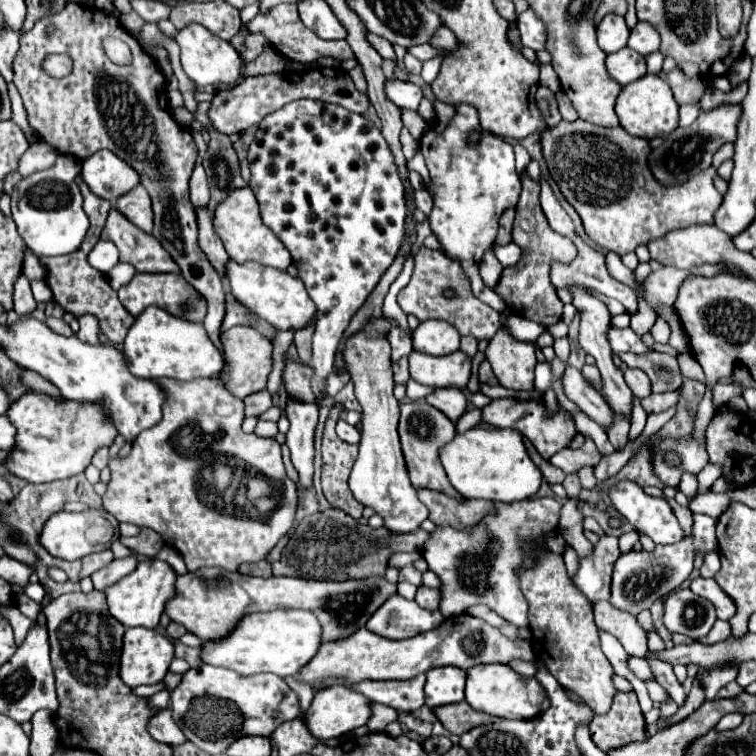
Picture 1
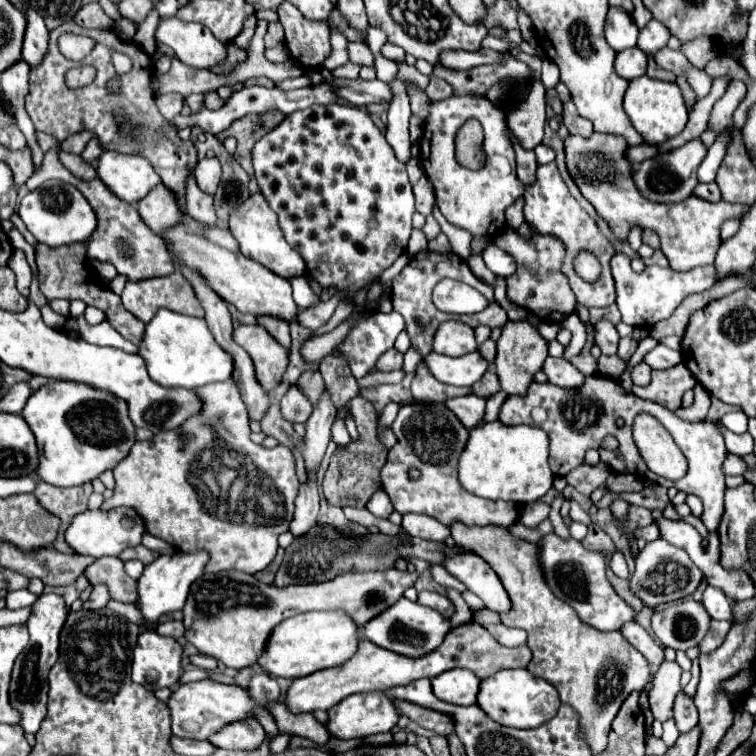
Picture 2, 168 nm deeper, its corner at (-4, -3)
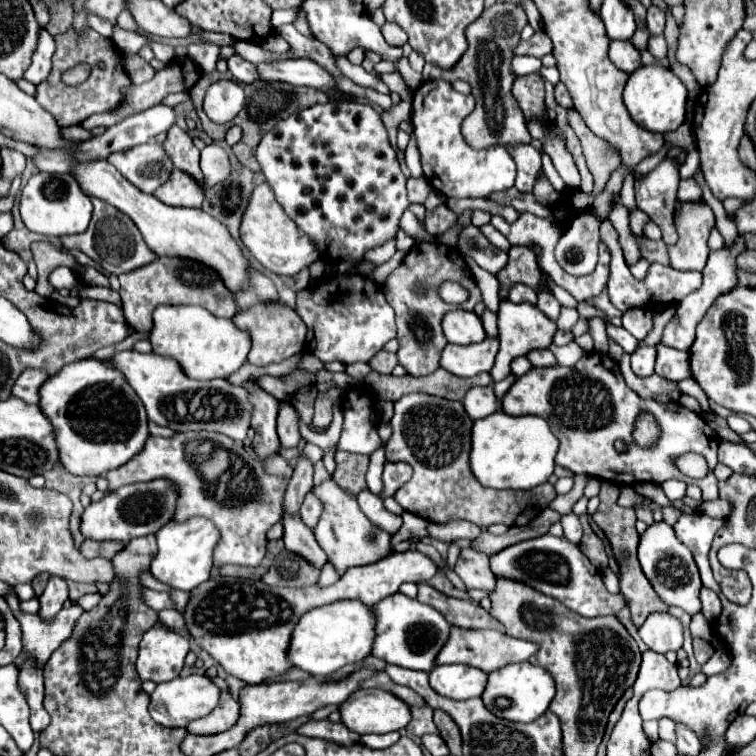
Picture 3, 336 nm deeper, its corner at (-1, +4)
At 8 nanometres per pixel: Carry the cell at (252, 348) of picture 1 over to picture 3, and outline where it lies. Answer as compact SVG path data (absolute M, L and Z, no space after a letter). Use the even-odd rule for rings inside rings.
M282 303L278 305L254 305L254 309L246 309L238 315L234 315L234 325L242 331L250 333L252 349L248 353L248 361L258 367L266 367L270 363L280 363L288 359L290 355L302 351L306 347L306 325L298 317L296 311L284 307Z

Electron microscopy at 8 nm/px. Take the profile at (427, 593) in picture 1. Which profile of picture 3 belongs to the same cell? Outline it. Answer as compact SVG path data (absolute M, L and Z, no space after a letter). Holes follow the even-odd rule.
M428 583L418 585L416 599L420 603L426 603L426 605L438 609L446 617L446 621L452 625L458 625L464 629L500 629L502 633L506 631L502 625L498 625L500 621L494 621L494 617L490 617L490 613L486 609L482 609L480 603L448 597L448 595L436 591L434 587L430 587Z

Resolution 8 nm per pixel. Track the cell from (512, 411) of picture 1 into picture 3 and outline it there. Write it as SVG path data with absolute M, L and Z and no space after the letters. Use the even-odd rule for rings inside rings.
M592 353L574 367L556 365L554 369L530 369L526 375L518 377L510 391L502 397L502 411L508 415L544 417L560 441L556 465L566 467L572 473L586 473L618 485L632 485L640 481L660 485L666 479L680 479L698 485L704 493L704 501L718 499L718 479L712 473L718 463L718 435L714 437L708 423L680 403L658 403L654 399L638 397L638 393L622 381L618 363L608 355ZM640 409L656 413L662 429L662 435L652 449L642 449L630 439L632 423ZM616 439L626 441L628 451L616 451ZM686 453L700 453L708 461L710 473L704 479L690 479L676 467L676 457Z

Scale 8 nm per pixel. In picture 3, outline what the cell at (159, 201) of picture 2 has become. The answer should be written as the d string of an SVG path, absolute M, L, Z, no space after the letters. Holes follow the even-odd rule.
M174 169L168 181L160 185L152 195L170 207L200 207L204 187L194 185L186 173L178 173L178 169Z

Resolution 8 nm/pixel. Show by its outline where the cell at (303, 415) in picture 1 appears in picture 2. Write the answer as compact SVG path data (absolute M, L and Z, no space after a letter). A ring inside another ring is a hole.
M309 476L307 484L299 488L299 496L295 500L295 516L289 524L289 532L297 536L305 536L315 524L317 524L317 514L319 514L319 494L317 494L317 484L315 476Z

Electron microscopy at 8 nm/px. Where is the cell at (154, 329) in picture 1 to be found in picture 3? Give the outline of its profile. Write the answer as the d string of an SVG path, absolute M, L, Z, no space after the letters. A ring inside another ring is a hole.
M158 305L148 341L156 355L174 359L190 379L224 379L246 363L250 351L250 335L246 331L240 331L230 319L214 317L196 305Z

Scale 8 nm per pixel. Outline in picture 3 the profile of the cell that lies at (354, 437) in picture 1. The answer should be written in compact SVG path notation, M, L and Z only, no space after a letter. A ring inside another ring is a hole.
M307 442L305 447L303 448L302 452L300 453L299 457L307 457L313 463L321 460L324 456L324 451L321 448L317 447L316 445Z

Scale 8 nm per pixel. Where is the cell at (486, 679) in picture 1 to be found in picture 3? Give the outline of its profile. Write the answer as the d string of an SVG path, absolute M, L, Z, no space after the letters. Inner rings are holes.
M530 663L504 665L502 669L492 671L488 677L488 685L482 693L482 701L490 713L508 721L522 721L522 723L538 719L548 709L552 697L554 697L552 675L546 669L534 667Z

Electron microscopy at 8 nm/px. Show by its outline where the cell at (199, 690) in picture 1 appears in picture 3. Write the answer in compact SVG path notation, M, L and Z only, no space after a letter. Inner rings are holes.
M188 675L188 677L176 677L172 681L160 683L150 697L152 697L152 701L150 701L150 715L160 725L186 727L190 721L206 717L220 703L220 687L214 685L204 675Z

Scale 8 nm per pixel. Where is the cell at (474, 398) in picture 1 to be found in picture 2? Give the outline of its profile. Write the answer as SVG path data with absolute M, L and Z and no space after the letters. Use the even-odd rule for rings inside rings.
M419 364L415 370L415 378L411 382L411 392L417 402L445 402L453 396L471 394L470 387L455 388L441 384L431 376L431 372L425 368L425 364Z

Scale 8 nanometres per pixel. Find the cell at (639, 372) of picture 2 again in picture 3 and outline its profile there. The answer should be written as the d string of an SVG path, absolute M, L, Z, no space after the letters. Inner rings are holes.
M642 347L636 349L632 355L632 371L638 377L648 377L654 373L654 359L656 359L656 349L654 347Z

